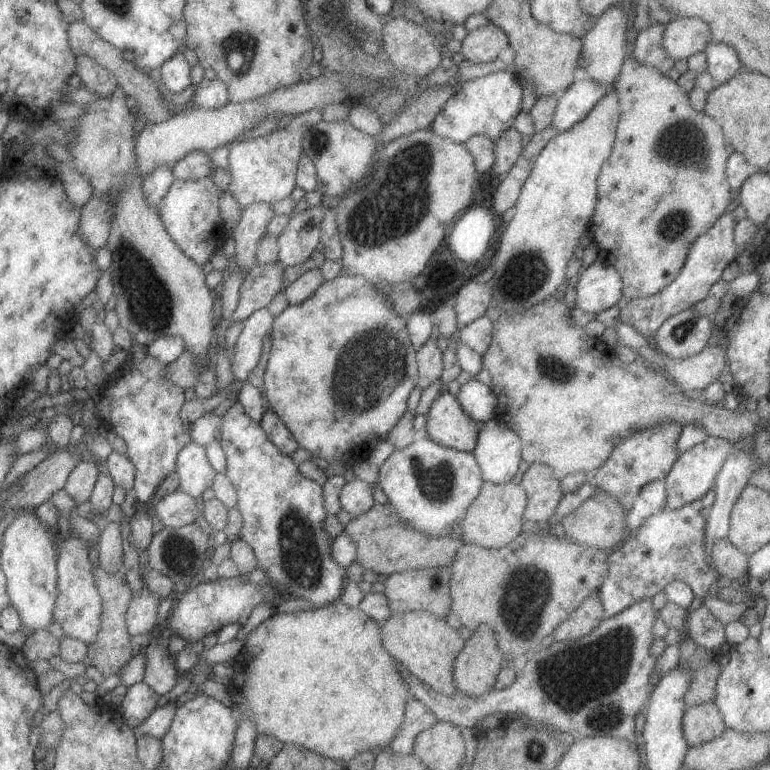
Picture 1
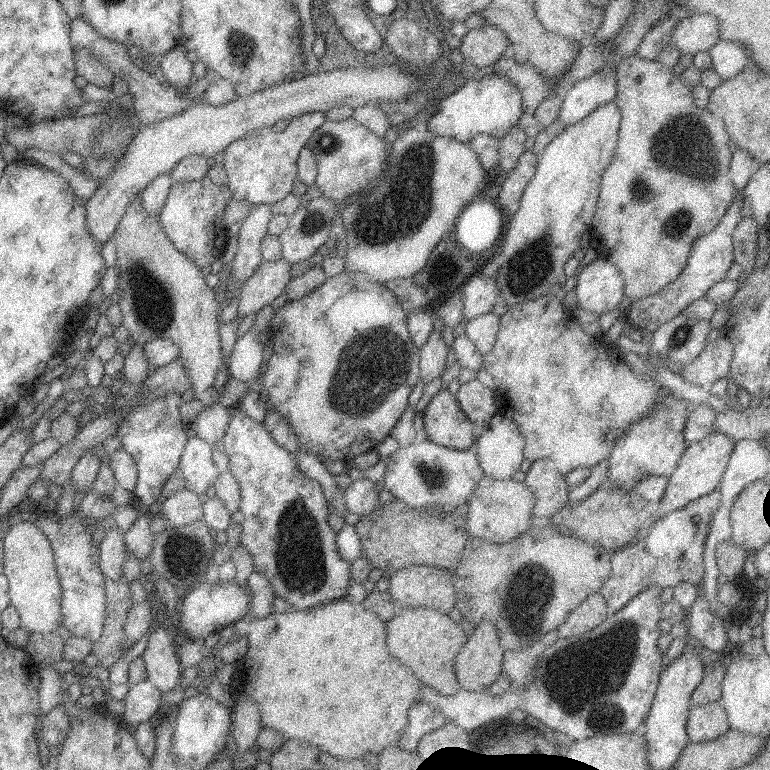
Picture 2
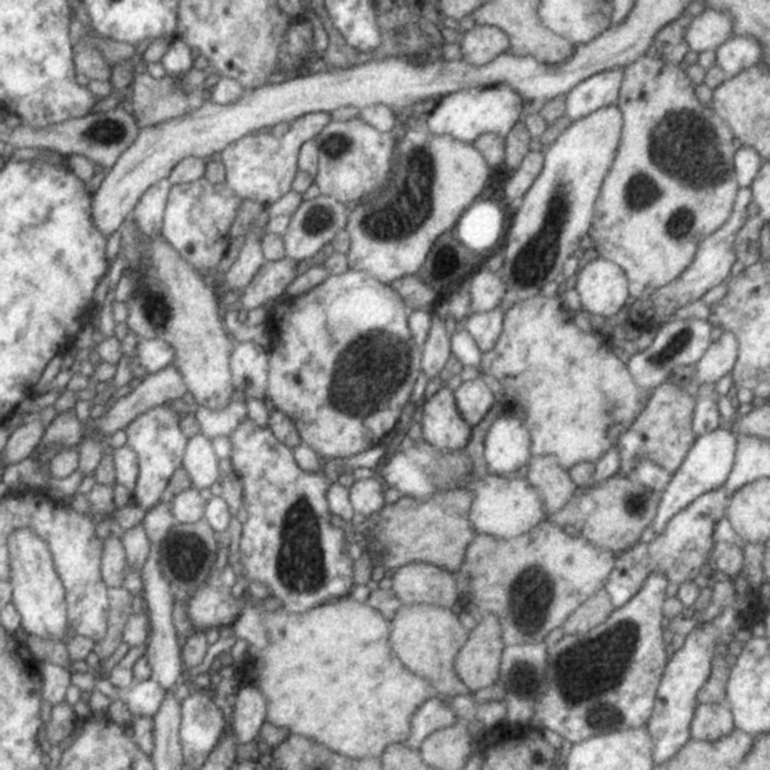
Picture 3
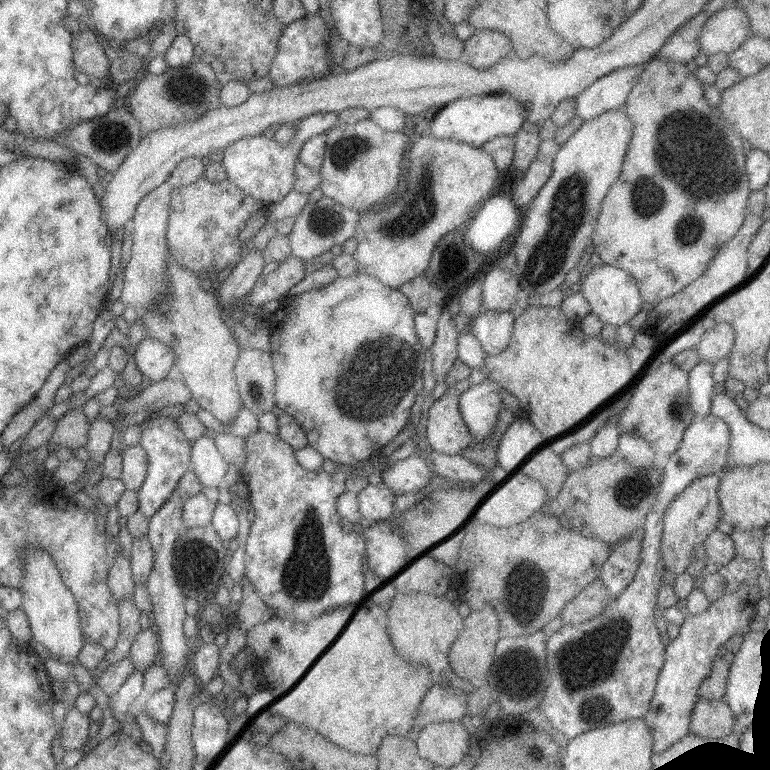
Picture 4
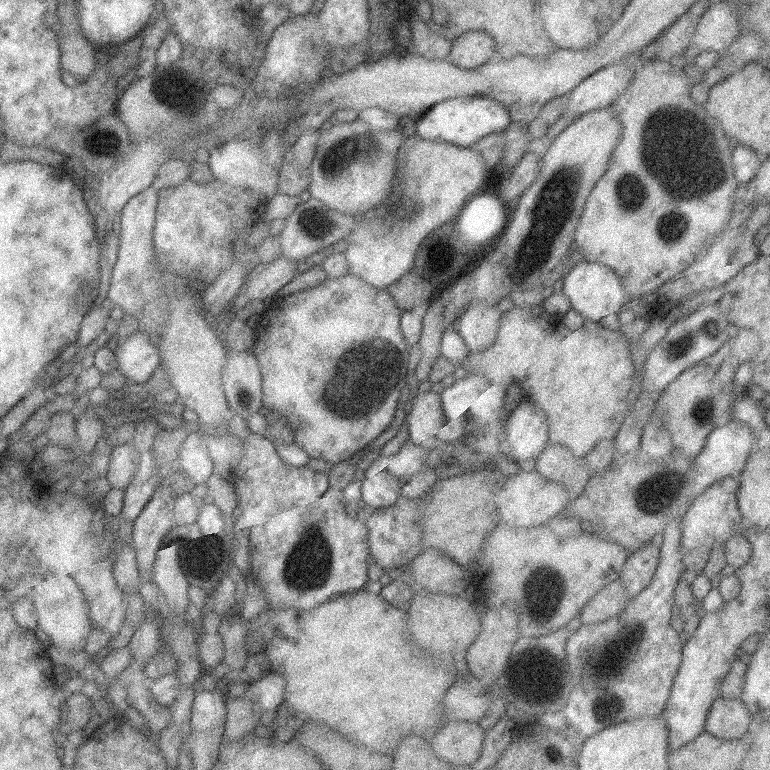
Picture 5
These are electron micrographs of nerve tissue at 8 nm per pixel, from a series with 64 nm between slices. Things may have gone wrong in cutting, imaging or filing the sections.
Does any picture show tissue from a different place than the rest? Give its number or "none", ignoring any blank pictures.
none

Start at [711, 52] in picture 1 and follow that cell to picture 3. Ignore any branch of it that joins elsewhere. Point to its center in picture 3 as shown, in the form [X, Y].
[738, 54]

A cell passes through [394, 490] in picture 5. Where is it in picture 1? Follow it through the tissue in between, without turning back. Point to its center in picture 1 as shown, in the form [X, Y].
[357, 497]

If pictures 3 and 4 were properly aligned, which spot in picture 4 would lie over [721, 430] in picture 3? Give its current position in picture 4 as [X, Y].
[711, 420]

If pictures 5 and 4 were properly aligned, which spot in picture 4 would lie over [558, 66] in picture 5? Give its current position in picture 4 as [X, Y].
[572, 65]

